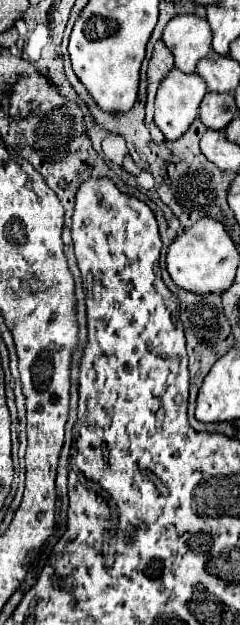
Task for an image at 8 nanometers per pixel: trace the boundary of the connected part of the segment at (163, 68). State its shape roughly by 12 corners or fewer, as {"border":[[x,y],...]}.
{"border":[[160,40],[148,62],[146,128],[156,144],[164,136],[152,122],[160,80],[174,68],[174,56]]}

